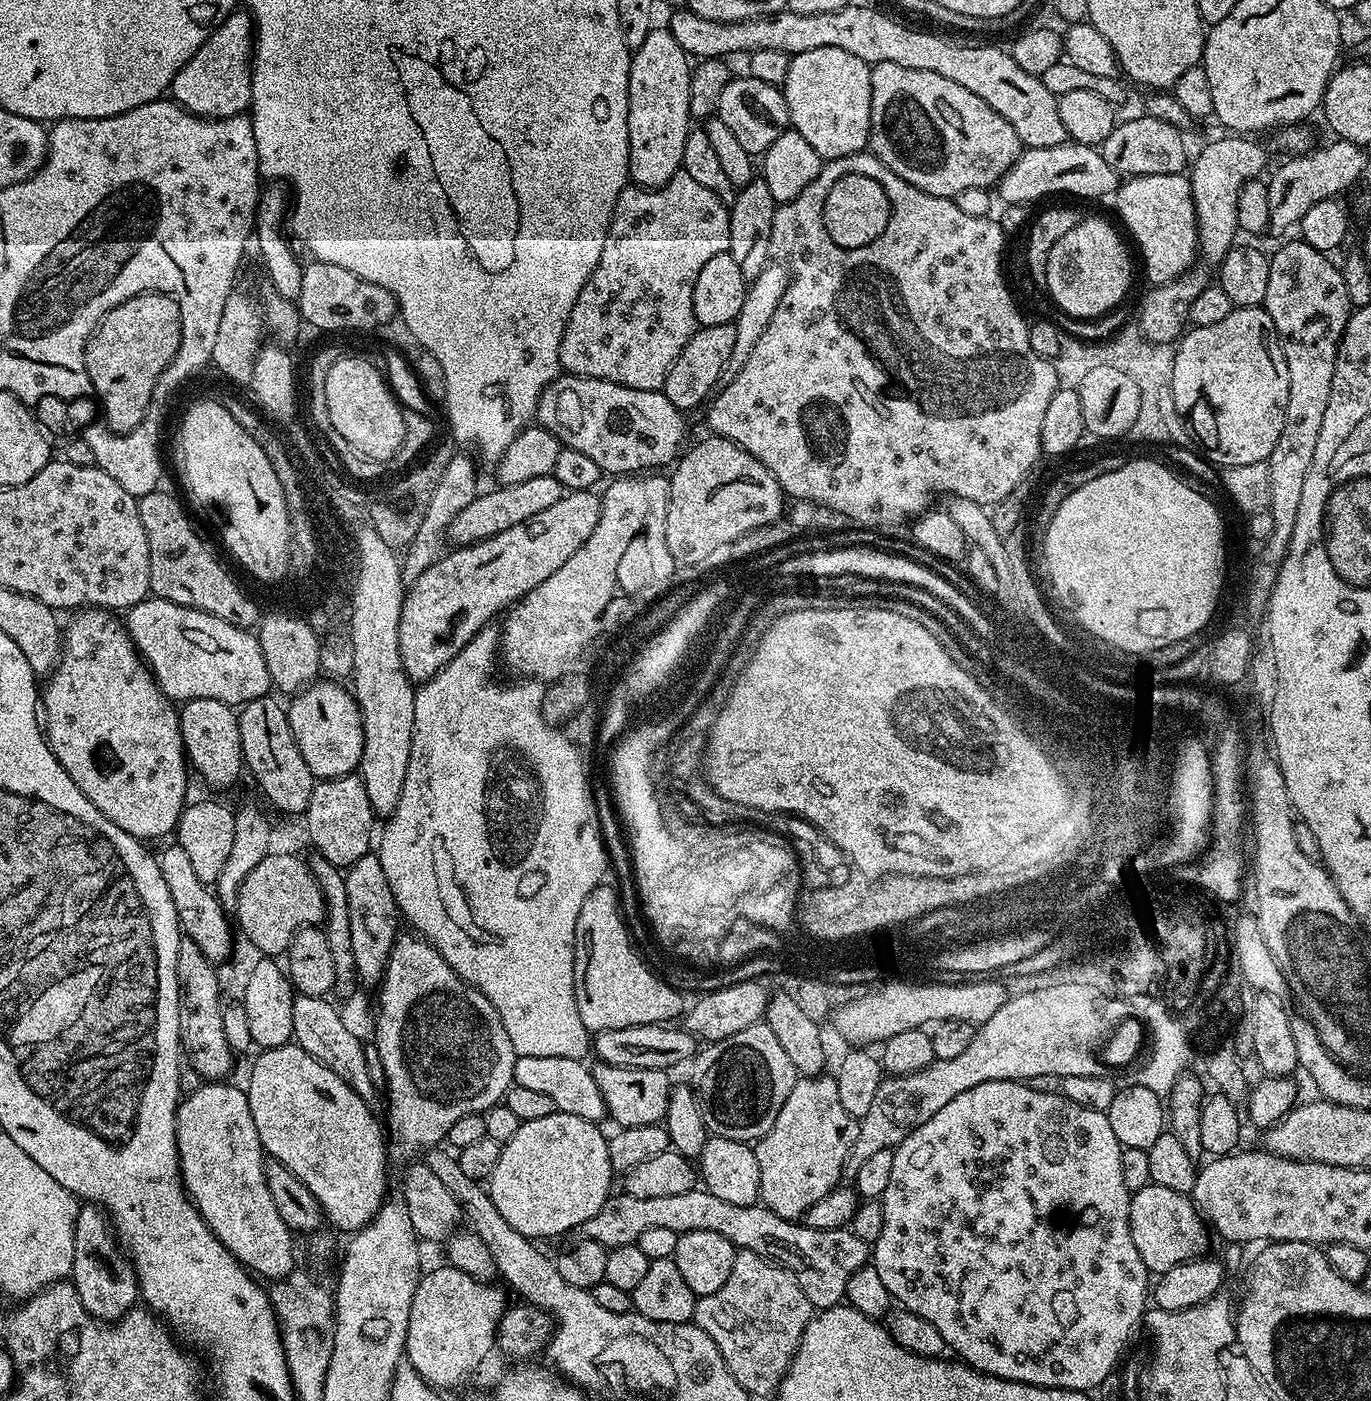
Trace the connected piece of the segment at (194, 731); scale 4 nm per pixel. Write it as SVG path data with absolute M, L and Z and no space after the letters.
M198 698L187 701L179 714L184 754L195 775L197 772L212 788L230 787L236 780L236 768L245 767L237 709L214 698Z

